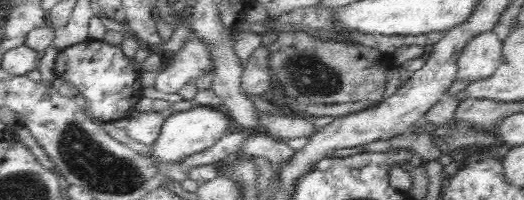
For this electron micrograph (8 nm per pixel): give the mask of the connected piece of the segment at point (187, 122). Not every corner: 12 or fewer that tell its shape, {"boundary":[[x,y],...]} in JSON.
{"boundary":[[201,104],[167,114],[151,147],[161,162],[207,150],[234,129]]}

